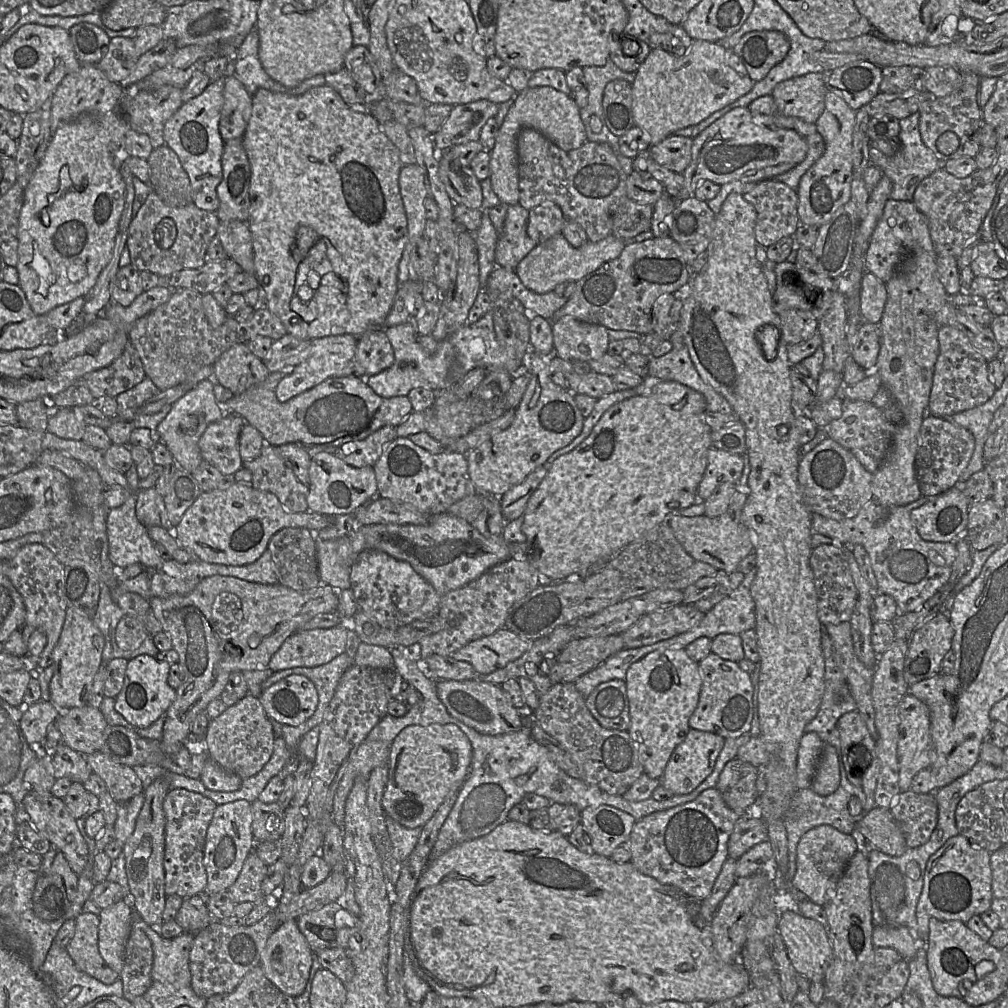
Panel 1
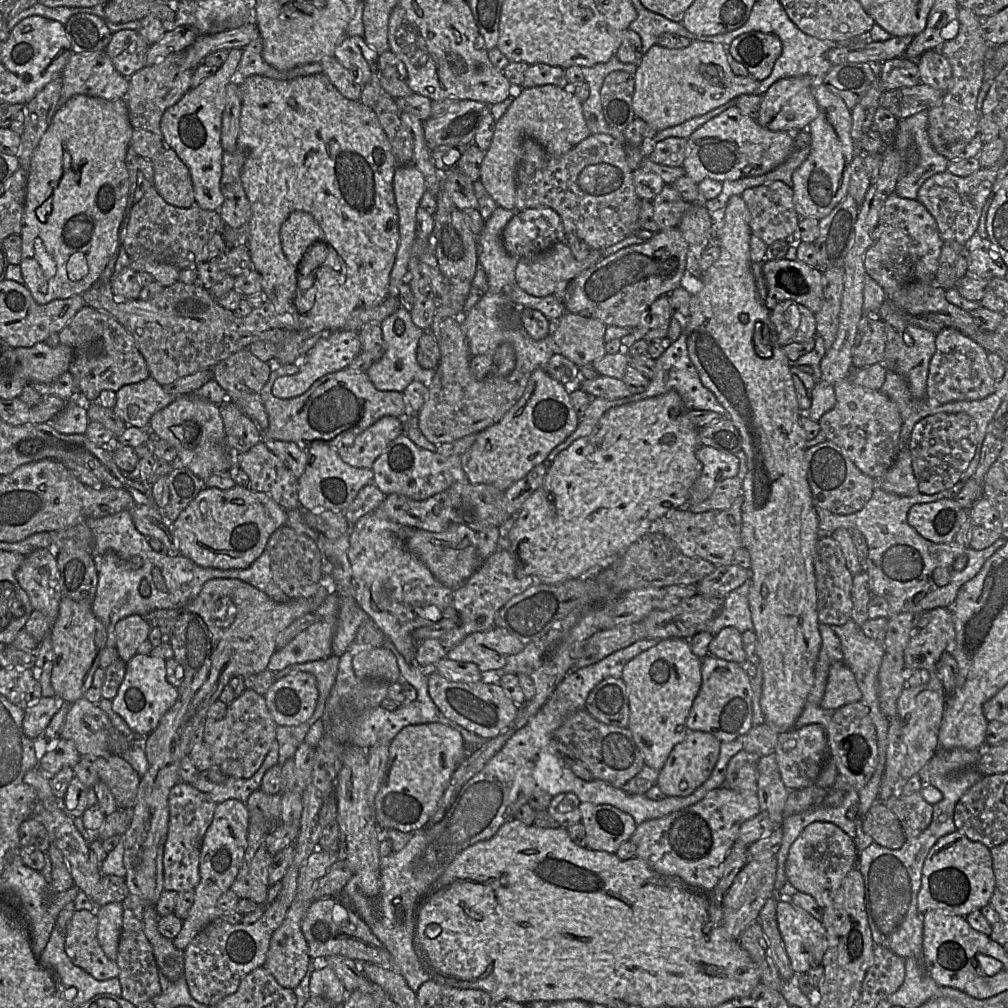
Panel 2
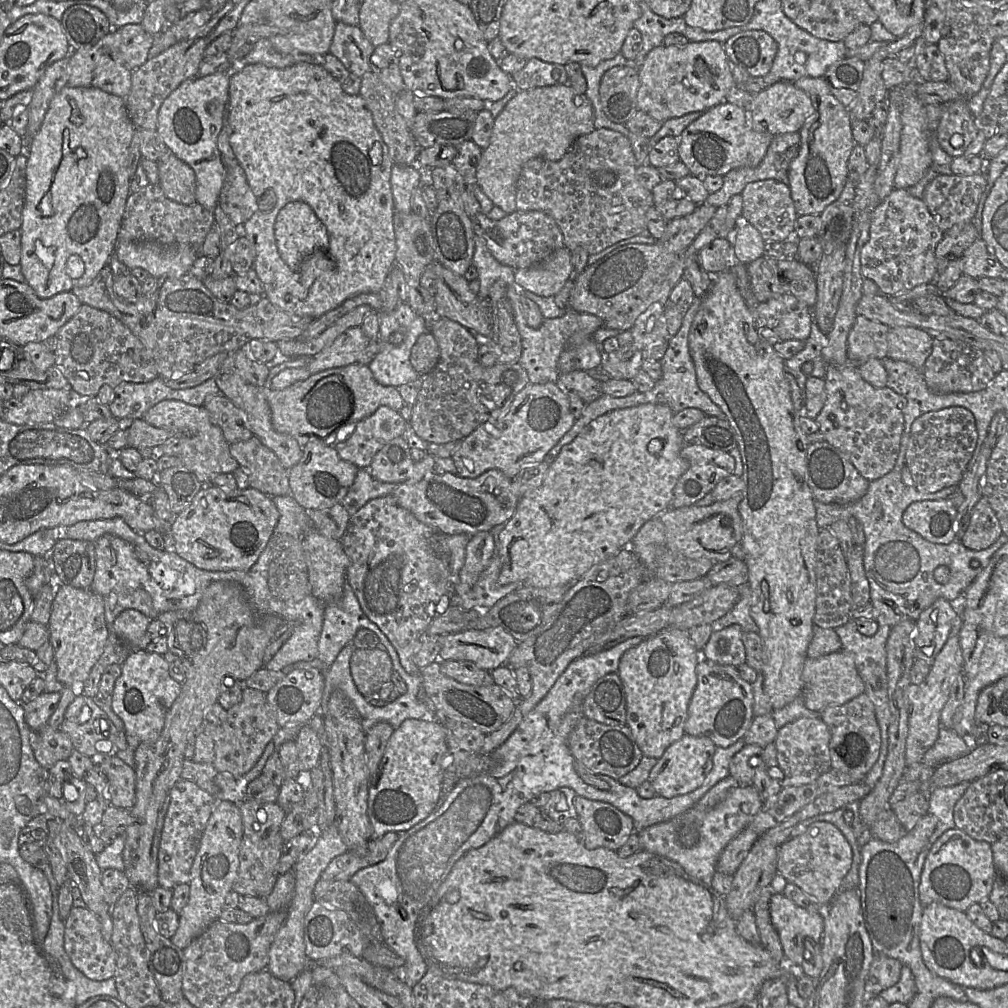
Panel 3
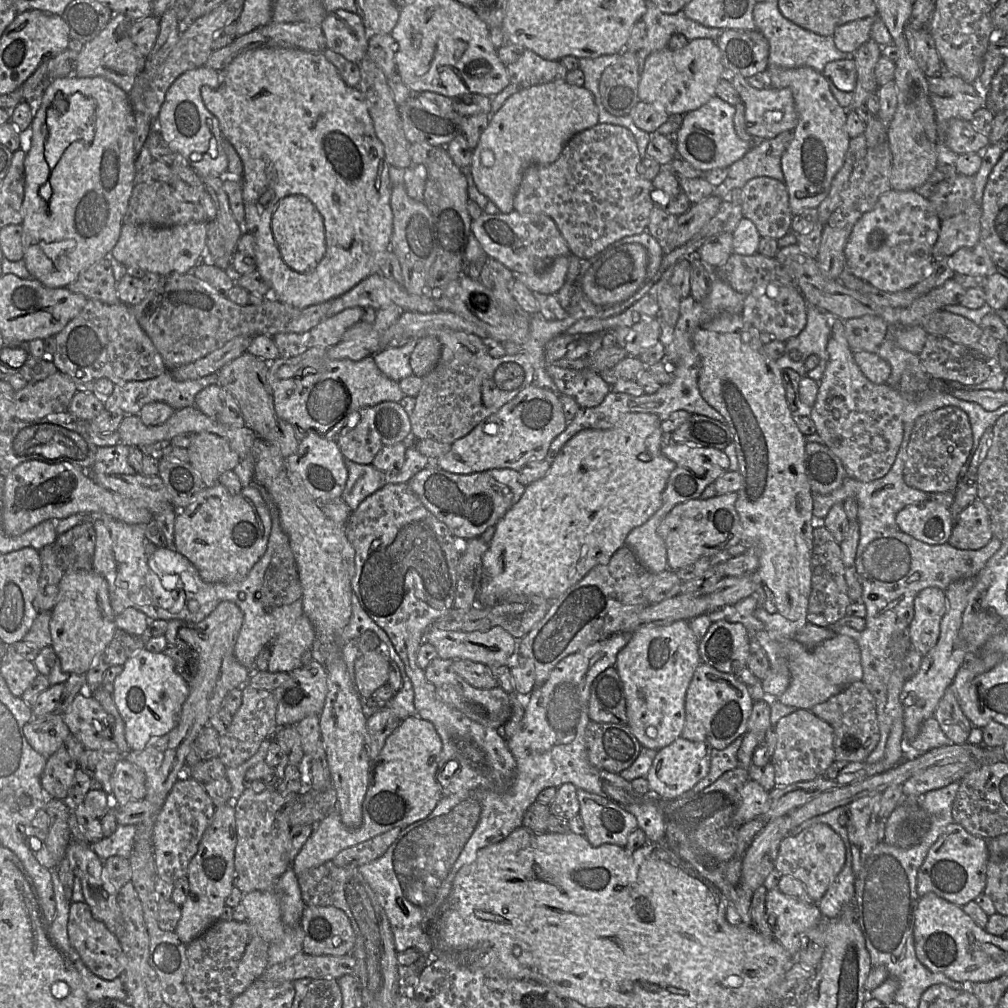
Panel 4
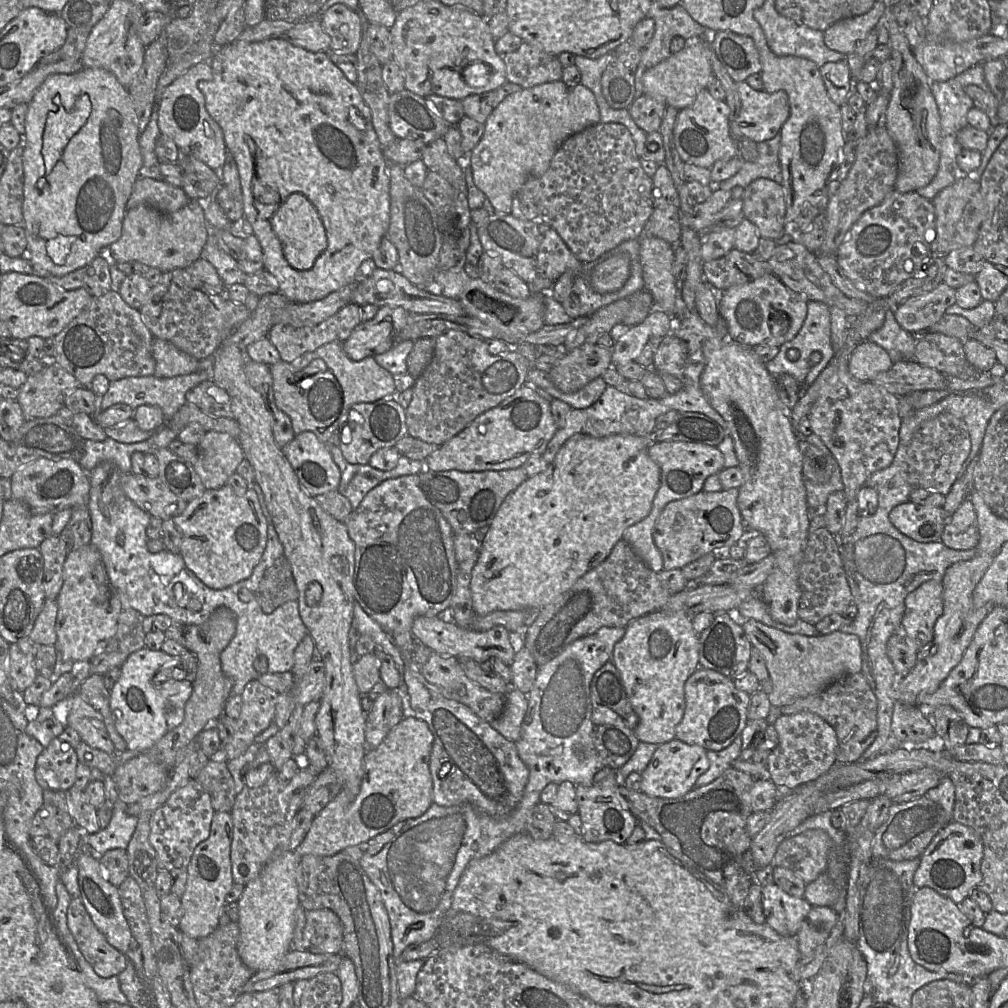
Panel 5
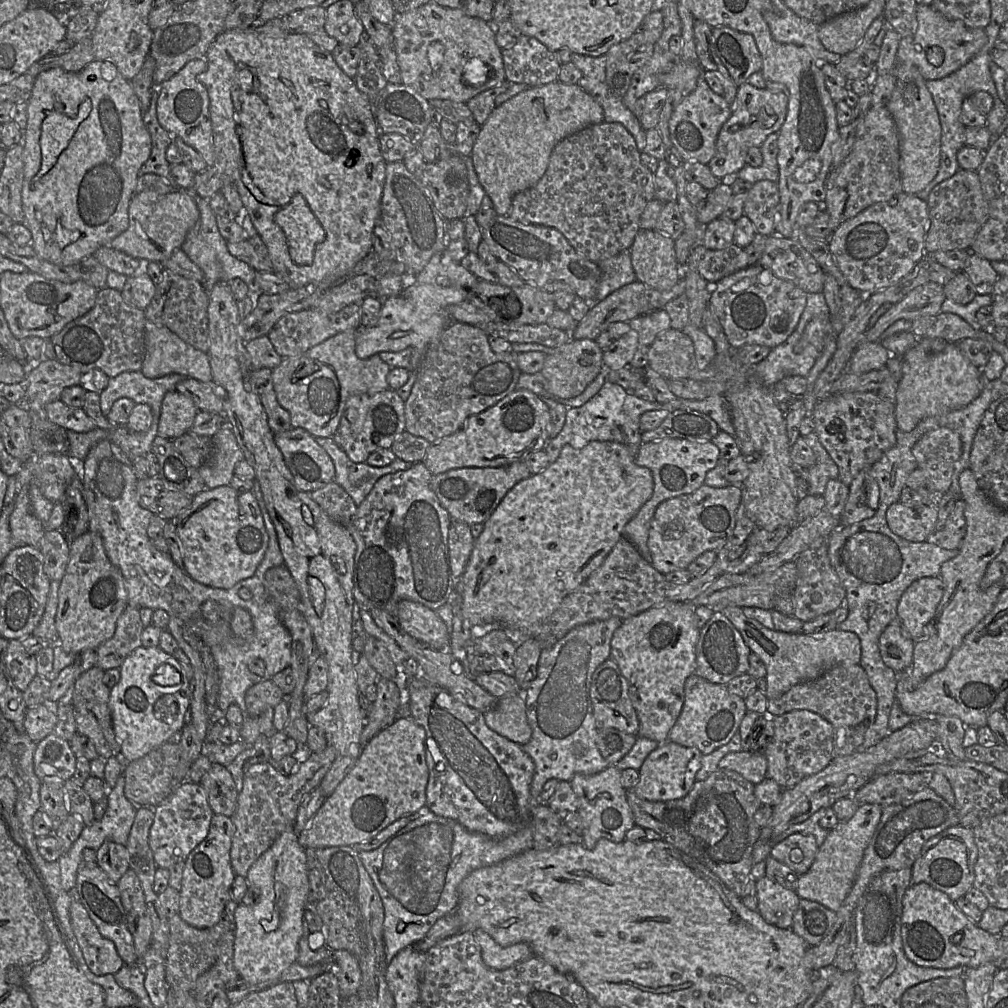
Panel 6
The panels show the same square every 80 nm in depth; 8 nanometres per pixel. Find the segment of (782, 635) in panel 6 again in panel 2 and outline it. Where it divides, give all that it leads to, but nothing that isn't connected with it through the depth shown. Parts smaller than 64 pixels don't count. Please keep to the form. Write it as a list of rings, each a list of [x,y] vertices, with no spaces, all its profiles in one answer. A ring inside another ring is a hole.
[[[844,661],[834,662],[829,669],[827,685],[821,701],[823,709],[838,709],[860,701],[862,693],[855,676]]]

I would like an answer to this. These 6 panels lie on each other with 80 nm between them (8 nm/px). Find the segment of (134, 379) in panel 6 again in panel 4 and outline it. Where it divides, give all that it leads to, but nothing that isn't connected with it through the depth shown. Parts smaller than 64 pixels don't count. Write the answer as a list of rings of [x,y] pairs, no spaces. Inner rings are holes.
[[[171,371],[142,381],[127,381],[115,384],[110,396],[103,398],[103,405],[107,411],[121,410],[126,415],[138,415],[142,407],[152,402],[164,402],[175,411],[195,405],[196,395],[209,385],[218,384],[218,374],[213,373],[196,380],[178,381]]]

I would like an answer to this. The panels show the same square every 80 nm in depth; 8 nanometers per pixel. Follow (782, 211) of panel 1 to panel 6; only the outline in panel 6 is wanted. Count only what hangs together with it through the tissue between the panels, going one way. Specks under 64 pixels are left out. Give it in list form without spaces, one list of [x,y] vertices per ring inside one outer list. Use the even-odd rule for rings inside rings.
[[[760,180],[747,190],[747,194],[743,214],[751,220],[757,232],[773,235],[780,204],[778,184]]]

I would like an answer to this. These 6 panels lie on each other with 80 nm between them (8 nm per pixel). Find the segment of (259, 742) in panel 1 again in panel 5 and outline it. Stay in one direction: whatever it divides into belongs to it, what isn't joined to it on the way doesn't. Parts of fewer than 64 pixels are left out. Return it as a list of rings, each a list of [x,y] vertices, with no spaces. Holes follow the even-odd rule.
[[[252,680],[246,684],[242,693],[241,712],[236,719],[236,730],[228,740],[223,741],[226,761],[238,758],[245,753],[254,743],[255,738],[274,721],[278,696],[278,692],[264,686],[258,680]]]

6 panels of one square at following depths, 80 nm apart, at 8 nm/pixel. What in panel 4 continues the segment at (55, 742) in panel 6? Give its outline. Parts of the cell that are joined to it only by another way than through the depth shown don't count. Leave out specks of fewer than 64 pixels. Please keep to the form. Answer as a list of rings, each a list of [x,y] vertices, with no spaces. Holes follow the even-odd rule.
[[[62,746],[47,758],[41,776],[42,788],[49,796],[64,800],[74,780],[78,763],[69,755],[66,746]]]

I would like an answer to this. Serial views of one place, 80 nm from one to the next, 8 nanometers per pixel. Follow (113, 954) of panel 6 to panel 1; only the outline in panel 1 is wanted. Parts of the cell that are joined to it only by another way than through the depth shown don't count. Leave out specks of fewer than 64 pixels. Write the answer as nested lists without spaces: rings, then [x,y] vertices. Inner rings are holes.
[[[93,913],[79,914],[75,919],[75,932],[66,951],[75,966],[103,984],[113,984],[120,975],[112,970],[98,949],[99,916]]]

